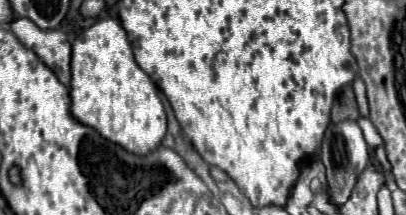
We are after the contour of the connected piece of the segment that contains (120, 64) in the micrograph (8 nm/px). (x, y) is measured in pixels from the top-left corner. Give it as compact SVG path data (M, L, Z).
M117 17L97 19L97 23L93 23L75 39L73 53L71 53L71 75L73 75L71 77L71 113L79 123L97 129L105 139L121 145L123 149L135 155L147 155L161 145L167 133L167 117L165 117L165 109L163 109L157 85L135 63L127 33Z

